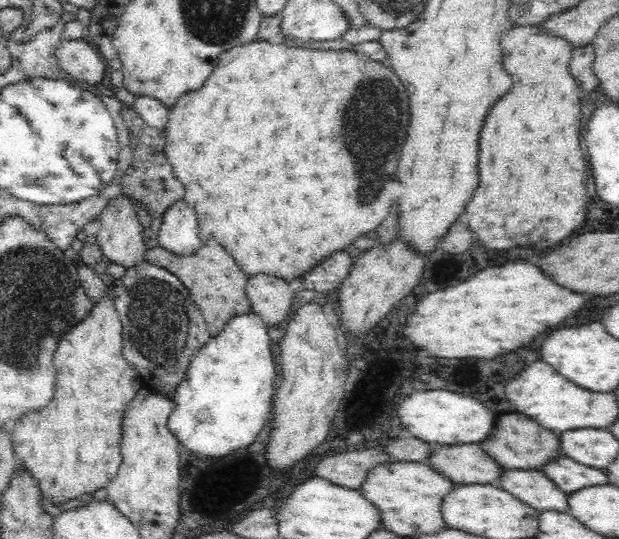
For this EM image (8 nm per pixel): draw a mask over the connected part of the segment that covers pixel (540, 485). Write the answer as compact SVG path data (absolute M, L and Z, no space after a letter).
M504 471L498 479L498 487L539 512L542 509L568 512L567 494L556 488L542 471Z

